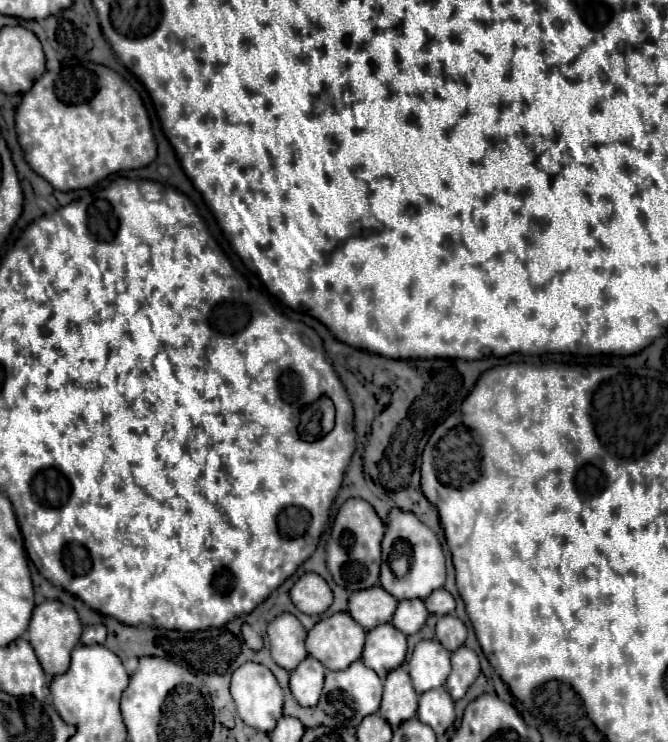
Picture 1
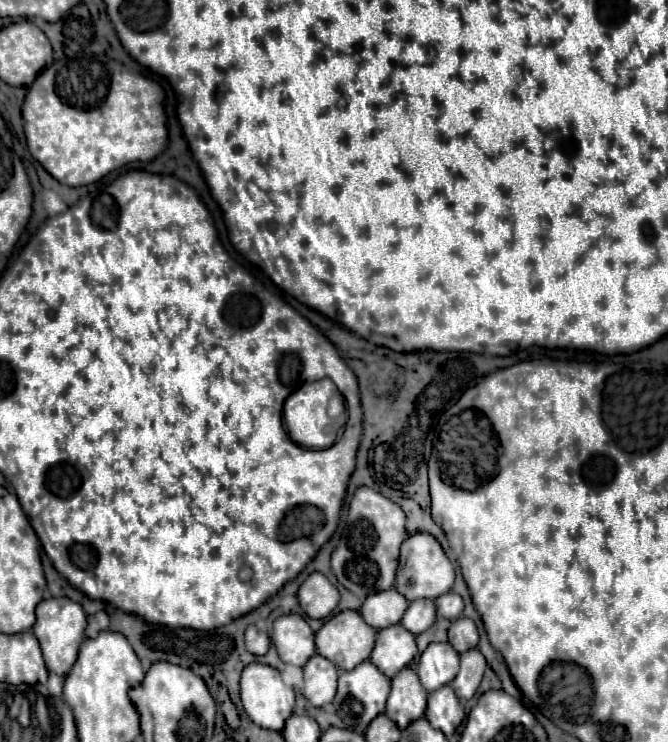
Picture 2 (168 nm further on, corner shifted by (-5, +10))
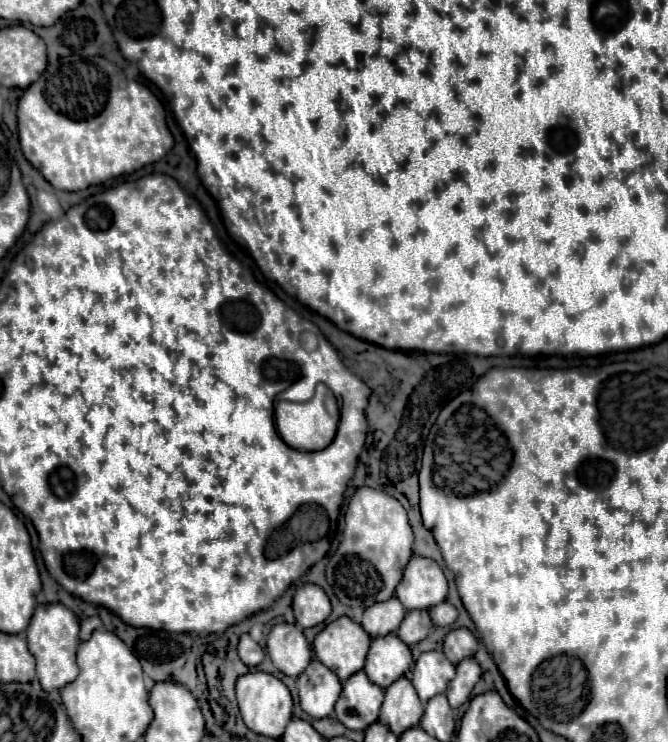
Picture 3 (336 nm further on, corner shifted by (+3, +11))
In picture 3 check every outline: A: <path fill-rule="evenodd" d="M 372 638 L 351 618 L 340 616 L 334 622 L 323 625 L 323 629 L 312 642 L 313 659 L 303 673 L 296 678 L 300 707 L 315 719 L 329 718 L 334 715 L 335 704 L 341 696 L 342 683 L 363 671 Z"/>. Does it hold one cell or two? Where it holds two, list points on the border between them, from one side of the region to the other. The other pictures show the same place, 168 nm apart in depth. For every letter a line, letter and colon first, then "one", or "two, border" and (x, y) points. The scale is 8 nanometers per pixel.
A: two, border (313, 658), (315, 657), (324, 663), (342, 682)

